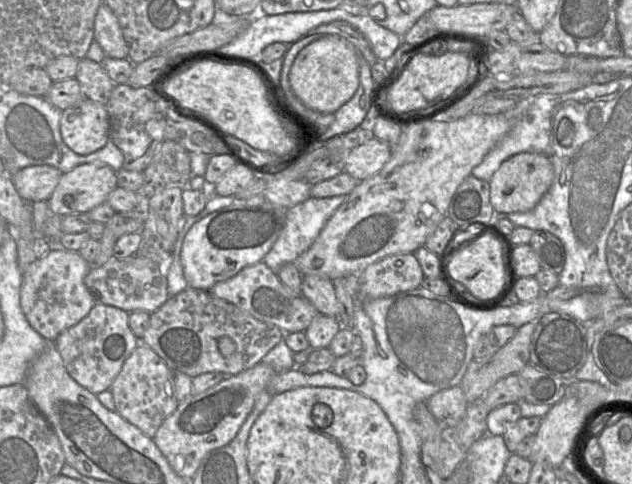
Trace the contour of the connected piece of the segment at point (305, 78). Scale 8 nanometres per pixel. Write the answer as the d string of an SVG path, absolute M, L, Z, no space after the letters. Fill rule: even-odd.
M323 35L299 52L289 72L289 83L307 108L334 114L352 98L359 86L358 51L338 35Z

